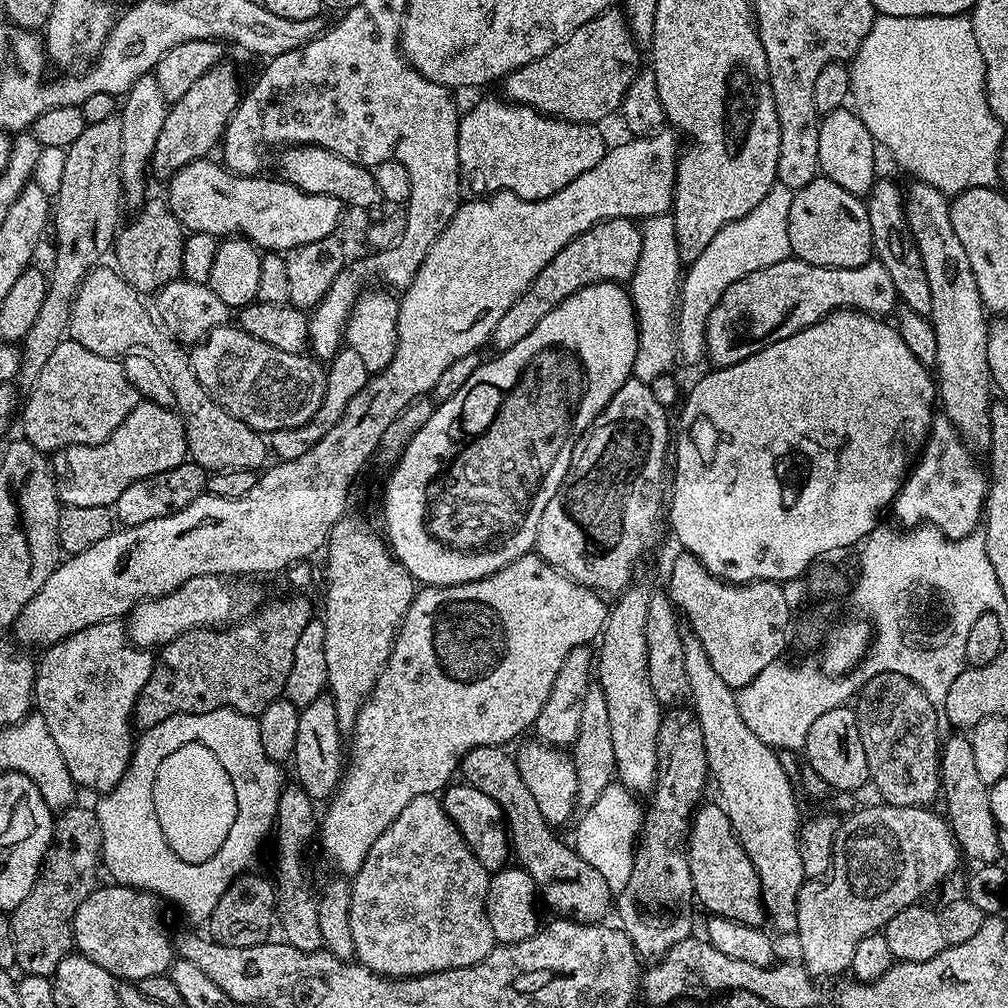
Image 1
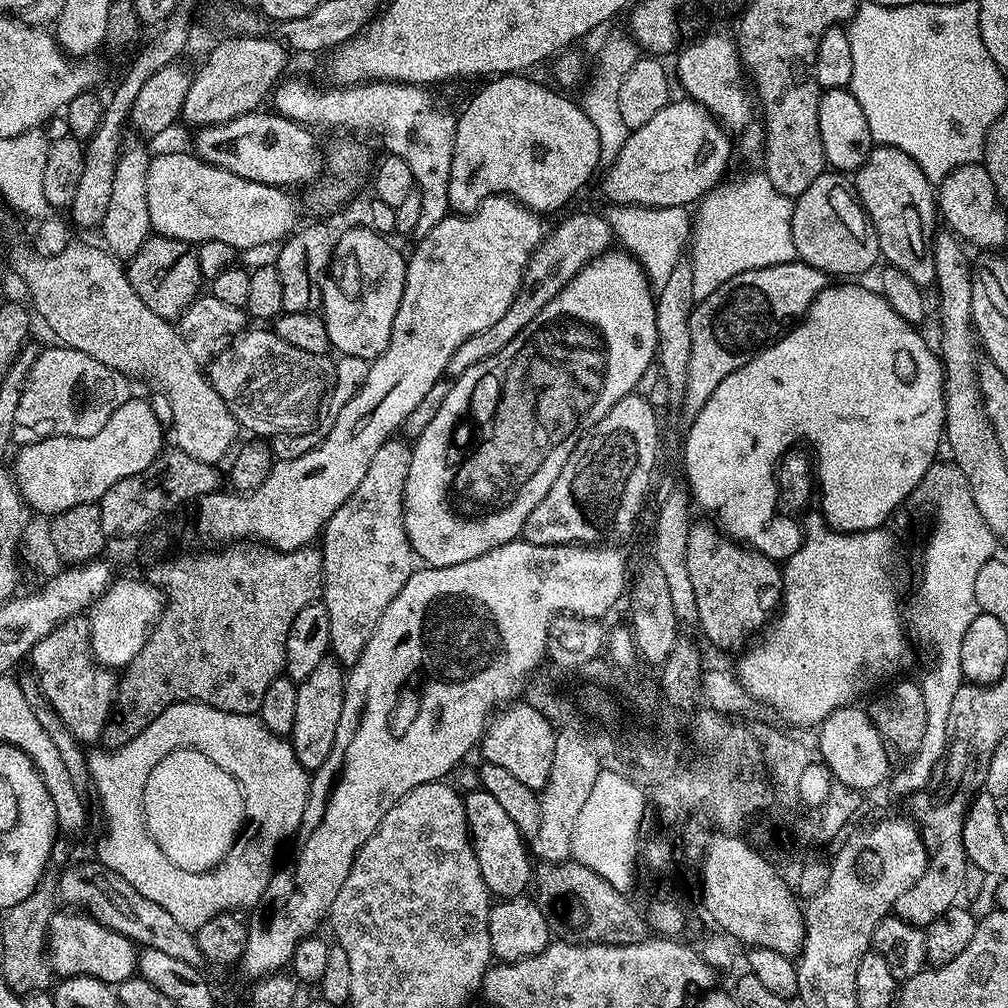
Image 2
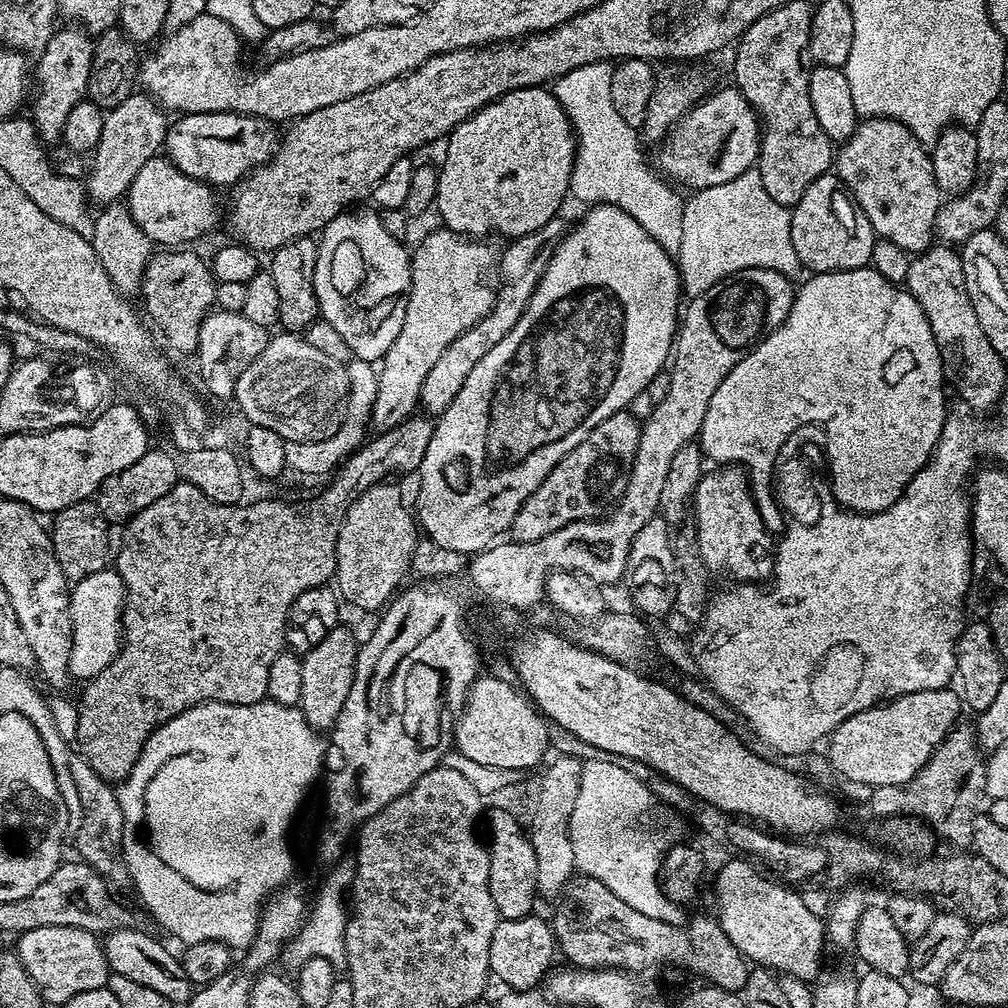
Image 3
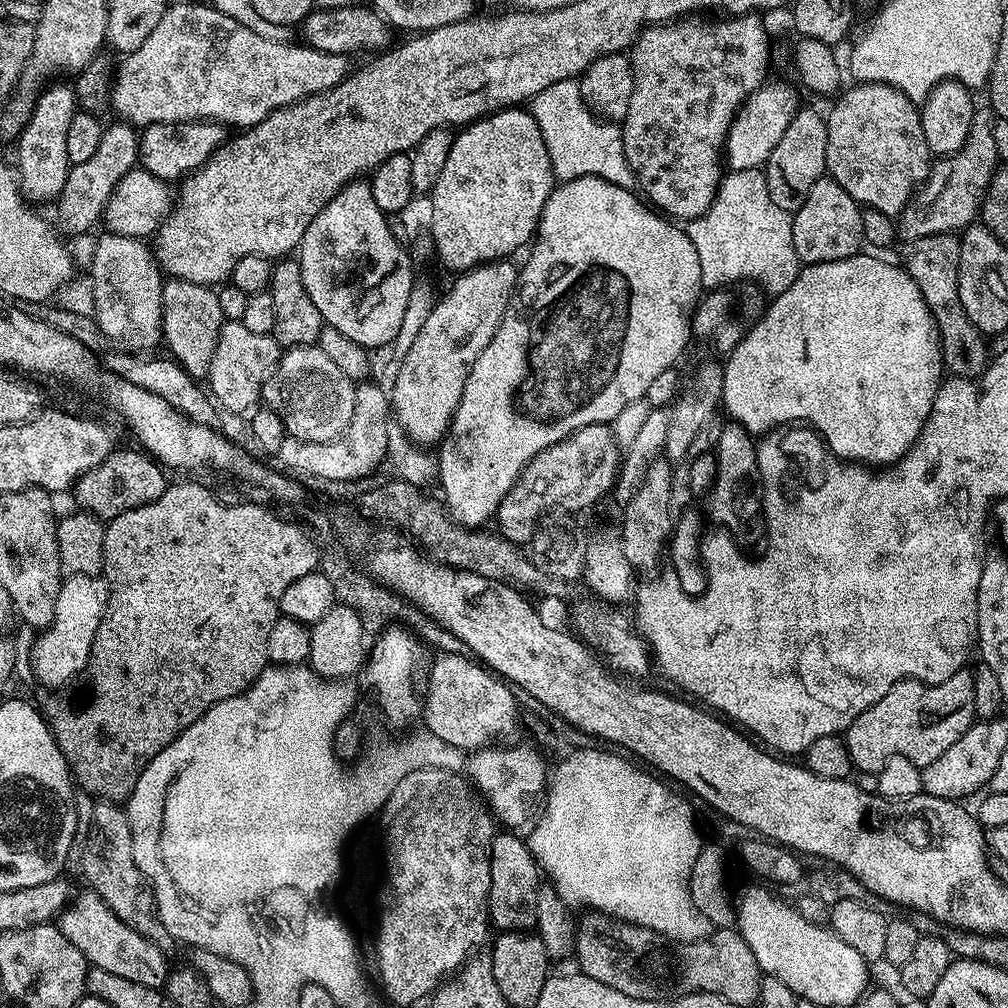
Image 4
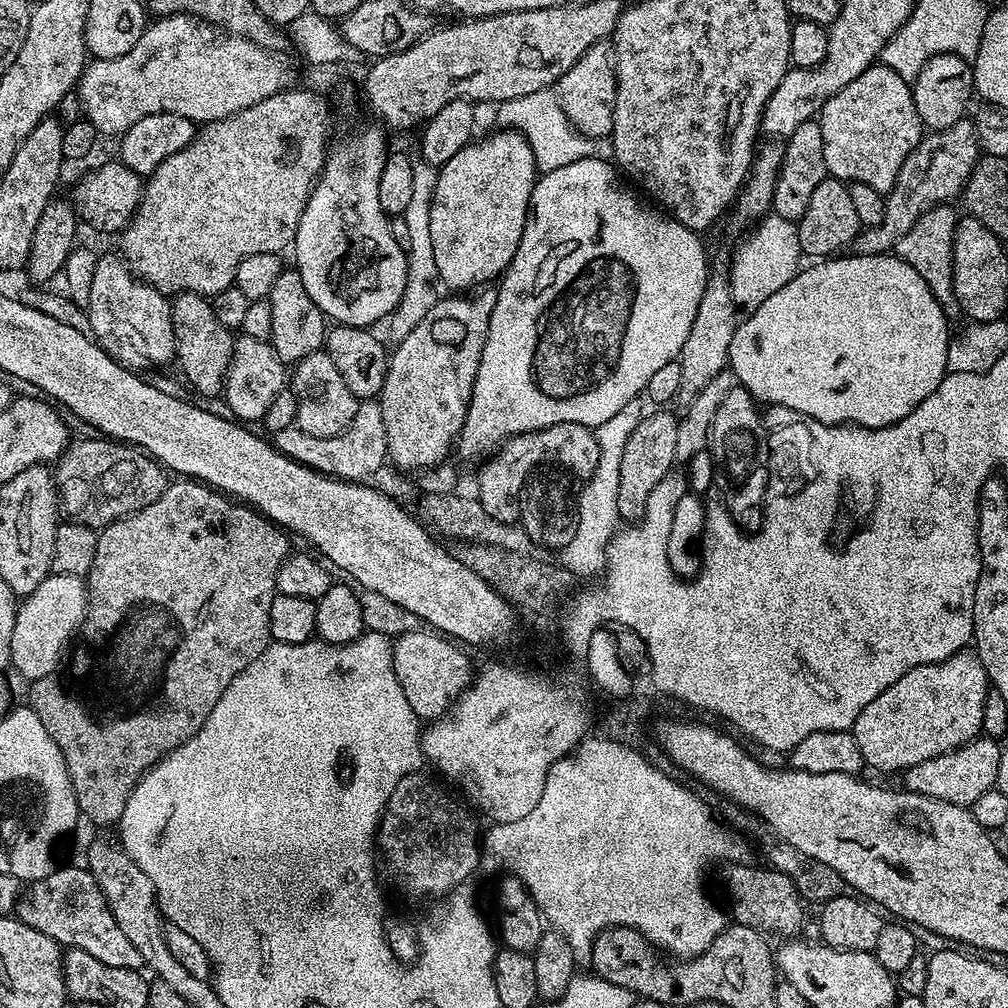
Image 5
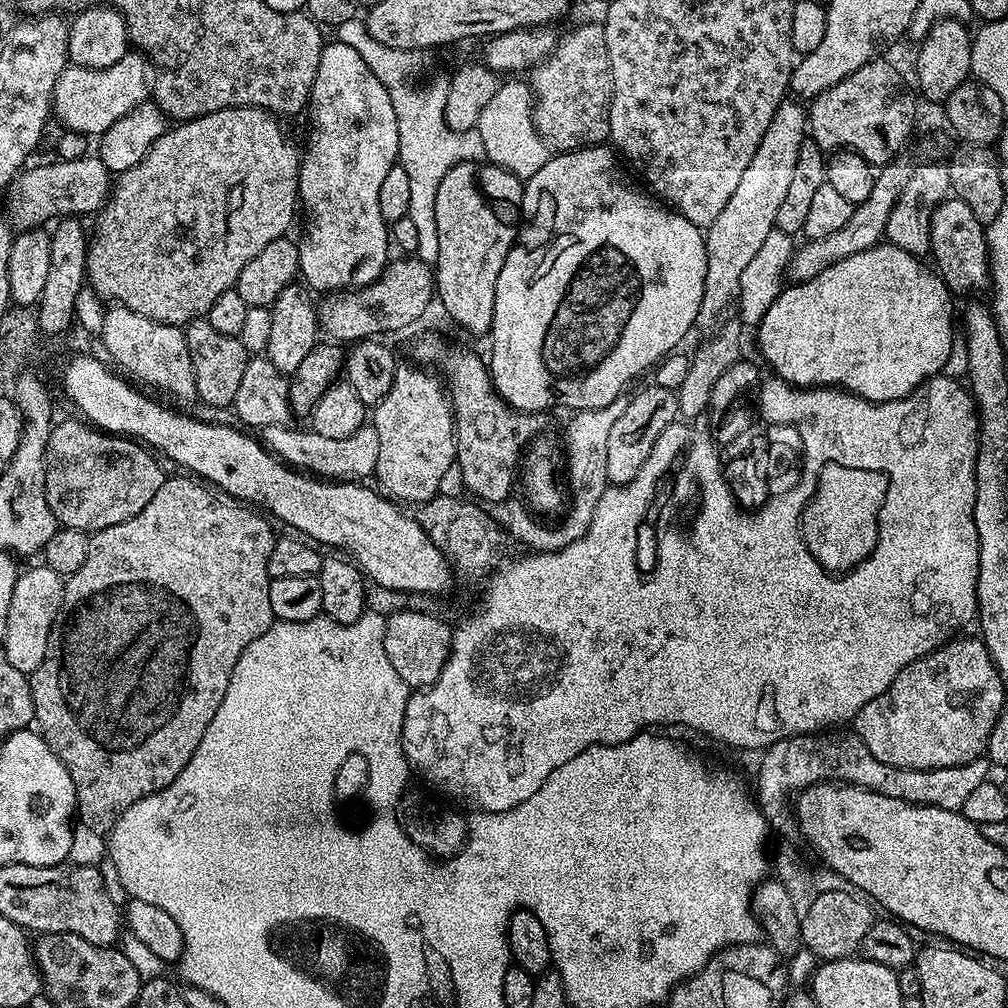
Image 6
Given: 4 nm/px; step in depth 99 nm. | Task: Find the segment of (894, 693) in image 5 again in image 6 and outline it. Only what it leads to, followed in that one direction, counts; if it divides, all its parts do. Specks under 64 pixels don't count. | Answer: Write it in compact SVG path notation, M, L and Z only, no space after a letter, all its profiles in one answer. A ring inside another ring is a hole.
M960 639L947 641L903 668L885 692L858 710L854 721L855 734L866 742L866 750L870 750L878 762L899 768L945 768L968 764L985 755L990 730L994 730L994 722L1006 707L1006 682L998 674L983 639Z

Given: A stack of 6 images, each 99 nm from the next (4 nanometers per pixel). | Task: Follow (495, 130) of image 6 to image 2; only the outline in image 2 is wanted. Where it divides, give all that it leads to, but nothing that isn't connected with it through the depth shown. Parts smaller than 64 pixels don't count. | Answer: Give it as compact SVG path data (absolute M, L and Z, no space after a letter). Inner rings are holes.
M631 35L612 36L604 44L604 49L596 56L596 65L591 65L590 75L587 77L584 88L584 100L582 107L584 112L594 122L594 130L598 130L598 142L600 143L600 154L605 161L612 161L618 154L618 150L626 142L629 128L618 110L618 90L622 78L634 70L634 66L642 59L642 49ZM612 206L606 212L608 225L612 227L615 239L622 243L623 251L631 256L635 256L636 260L643 266L644 272L648 276L648 282L653 289L659 290L662 286L666 286L666 278L670 278L670 274L674 270L676 261L681 255L680 252L680 215L679 208L641 208L639 206Z

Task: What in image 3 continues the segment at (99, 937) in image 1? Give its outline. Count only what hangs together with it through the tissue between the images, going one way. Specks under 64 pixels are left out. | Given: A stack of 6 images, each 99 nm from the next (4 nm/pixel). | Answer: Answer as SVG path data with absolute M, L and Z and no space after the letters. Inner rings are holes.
M42 926L38 930L19 933L17 940L20 941L14 945L16 957L22 962L22 966L26 966L26 974L30 974L30 978L38 986L45 1005L64 1006L70 998L74 998L74 994L86 994L86 990L98 990L107 985L110 969L104 945L98 939L97 933L74 926Z

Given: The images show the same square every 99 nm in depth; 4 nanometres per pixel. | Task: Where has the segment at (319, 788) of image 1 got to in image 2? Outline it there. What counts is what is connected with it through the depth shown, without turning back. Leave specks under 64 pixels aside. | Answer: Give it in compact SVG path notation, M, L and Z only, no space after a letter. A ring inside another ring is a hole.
M325 658L318 662L310 674L310 678L299 681L298 706L294 709L294 726L290 743L296 751L298 762L309 770L320 768L326 758L330 758L330 750L334 750L334 734L338 730L338 718L342 718L342 702L344 701L345 669L339 660Z

